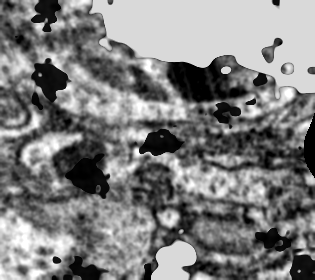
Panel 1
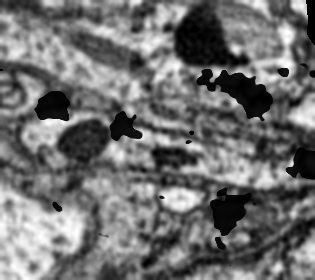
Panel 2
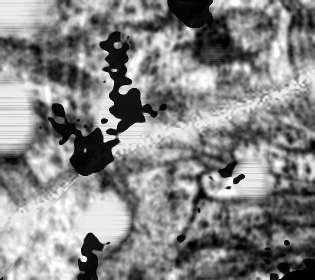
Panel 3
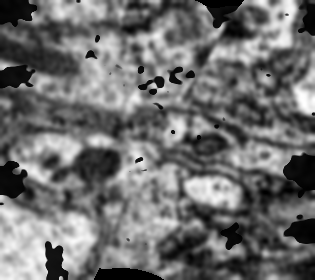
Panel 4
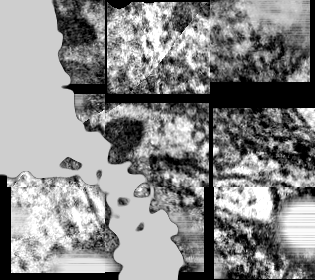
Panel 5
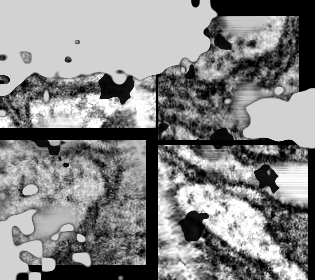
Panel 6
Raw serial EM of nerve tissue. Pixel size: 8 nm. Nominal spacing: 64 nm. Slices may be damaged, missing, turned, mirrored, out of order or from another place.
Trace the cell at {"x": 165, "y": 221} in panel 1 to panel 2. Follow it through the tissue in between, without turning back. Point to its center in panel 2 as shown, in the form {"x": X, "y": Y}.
{"x": 181, "y": 200}

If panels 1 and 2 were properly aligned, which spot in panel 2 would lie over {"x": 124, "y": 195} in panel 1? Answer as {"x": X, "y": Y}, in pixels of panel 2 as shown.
{"x": 119, "y": 175}

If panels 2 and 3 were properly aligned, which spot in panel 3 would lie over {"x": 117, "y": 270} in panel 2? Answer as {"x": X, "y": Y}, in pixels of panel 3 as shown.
{"x": 145, "y": 266}

